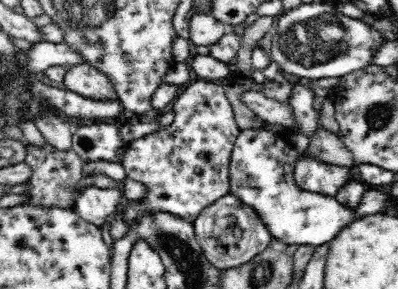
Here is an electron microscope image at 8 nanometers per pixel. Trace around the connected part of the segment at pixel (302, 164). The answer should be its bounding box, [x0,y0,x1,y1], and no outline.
[291,133,358,198]

